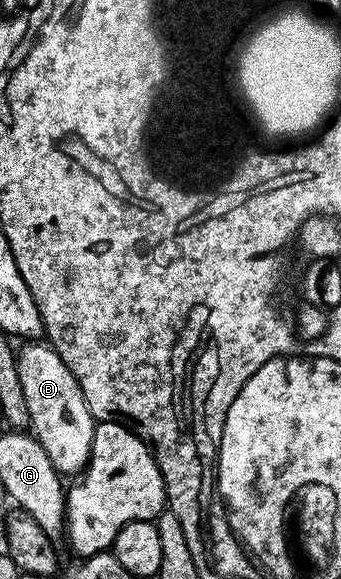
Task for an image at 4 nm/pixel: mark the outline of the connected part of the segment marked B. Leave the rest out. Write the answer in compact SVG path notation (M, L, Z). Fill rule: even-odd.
M38 340L31 341L16 354L20 388L24 390L24 404L28 404L29 429L44 452L48 452L48 460L52 460L59 474L78 476L90 463L96 423L92 412L88 412L88 404L84 400L84 392L80 392L76 376L72 376L53 346L42 344Z

